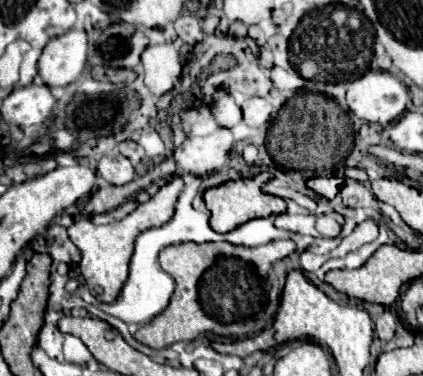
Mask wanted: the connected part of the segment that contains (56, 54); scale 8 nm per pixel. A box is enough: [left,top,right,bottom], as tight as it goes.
[38,29,88,87]

